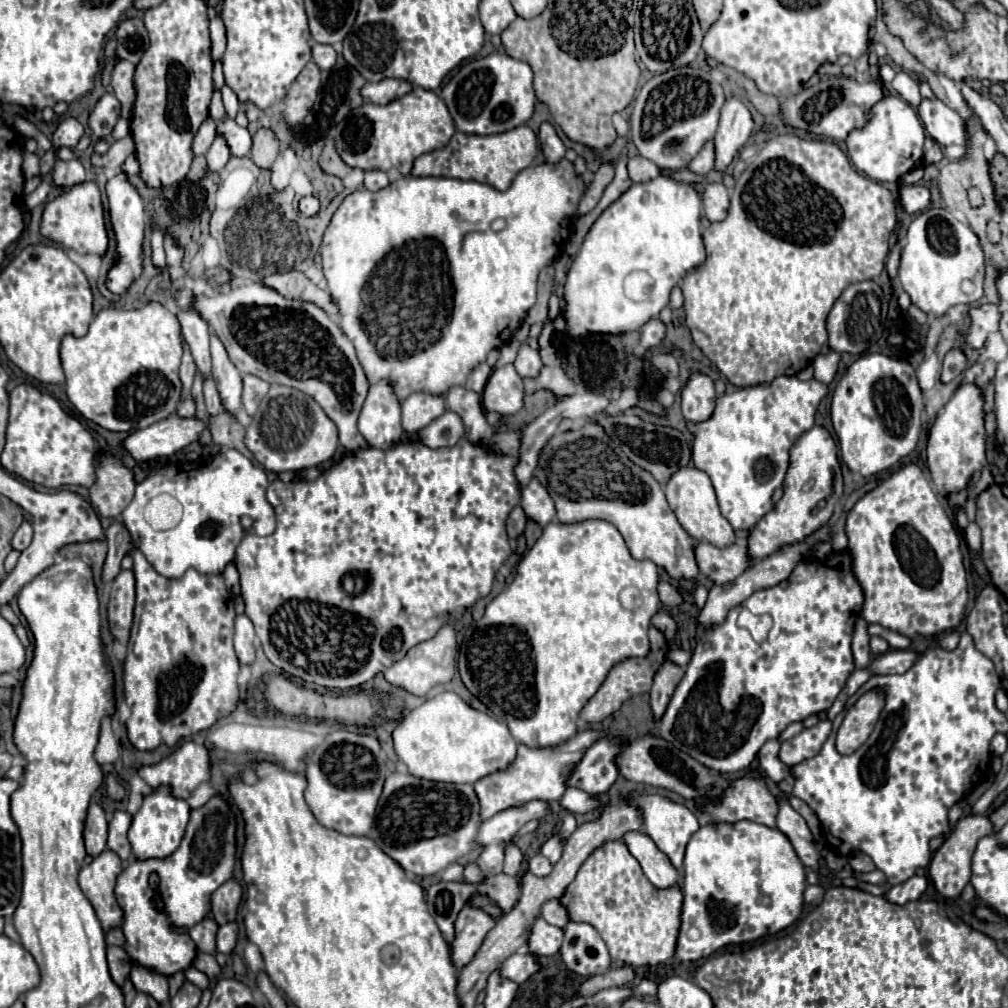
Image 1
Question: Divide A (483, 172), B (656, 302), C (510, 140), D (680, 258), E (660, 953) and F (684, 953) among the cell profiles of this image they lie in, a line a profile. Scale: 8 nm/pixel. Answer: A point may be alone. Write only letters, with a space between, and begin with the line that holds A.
A C
B D
E
F

